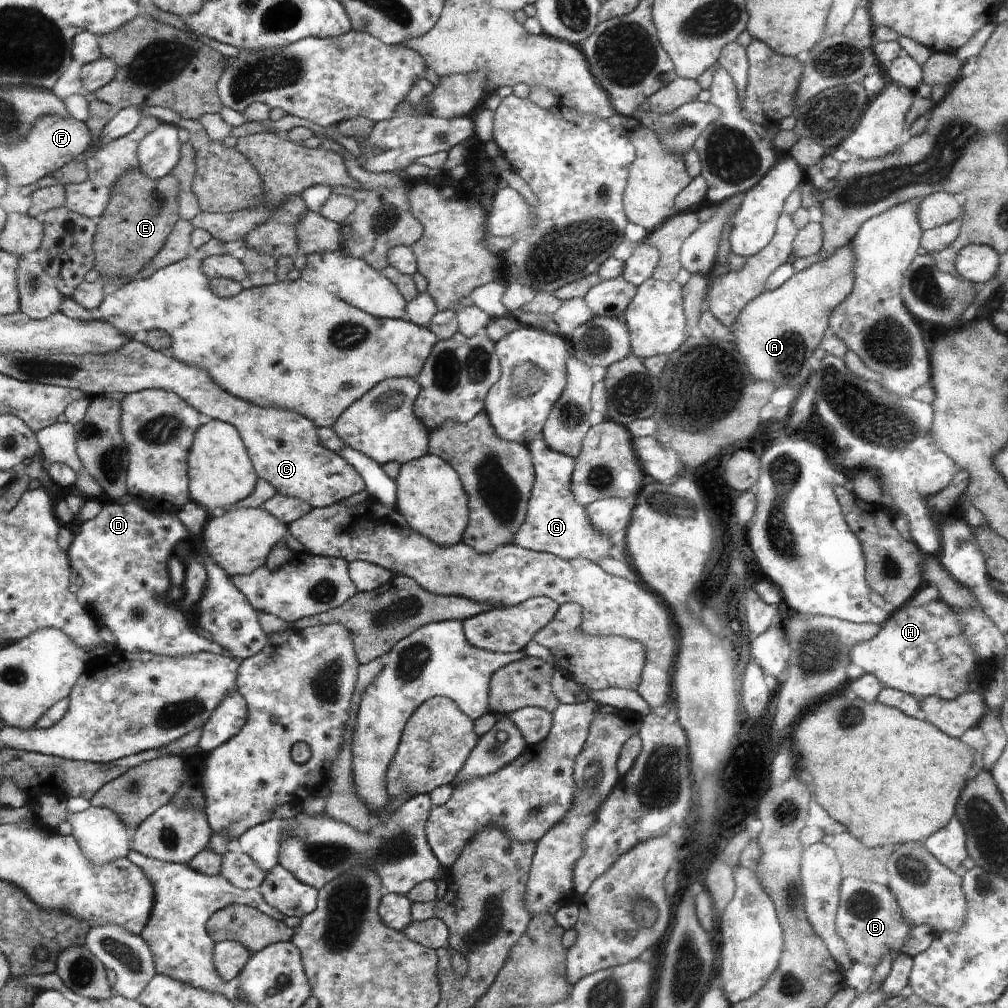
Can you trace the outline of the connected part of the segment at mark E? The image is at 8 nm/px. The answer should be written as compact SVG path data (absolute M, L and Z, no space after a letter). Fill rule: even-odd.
M138 168L130 170L121 181L114 184L112 197L108 208L100 217L97 224L97 234L94 238L95 268L104 276L110 278L128 278L133 281L138 274L158 255L158 250L165 246L169 235L173 233L174 226L181 219L178 214L180 206L180 184L174 176L167 175L160 179L150 179Z

